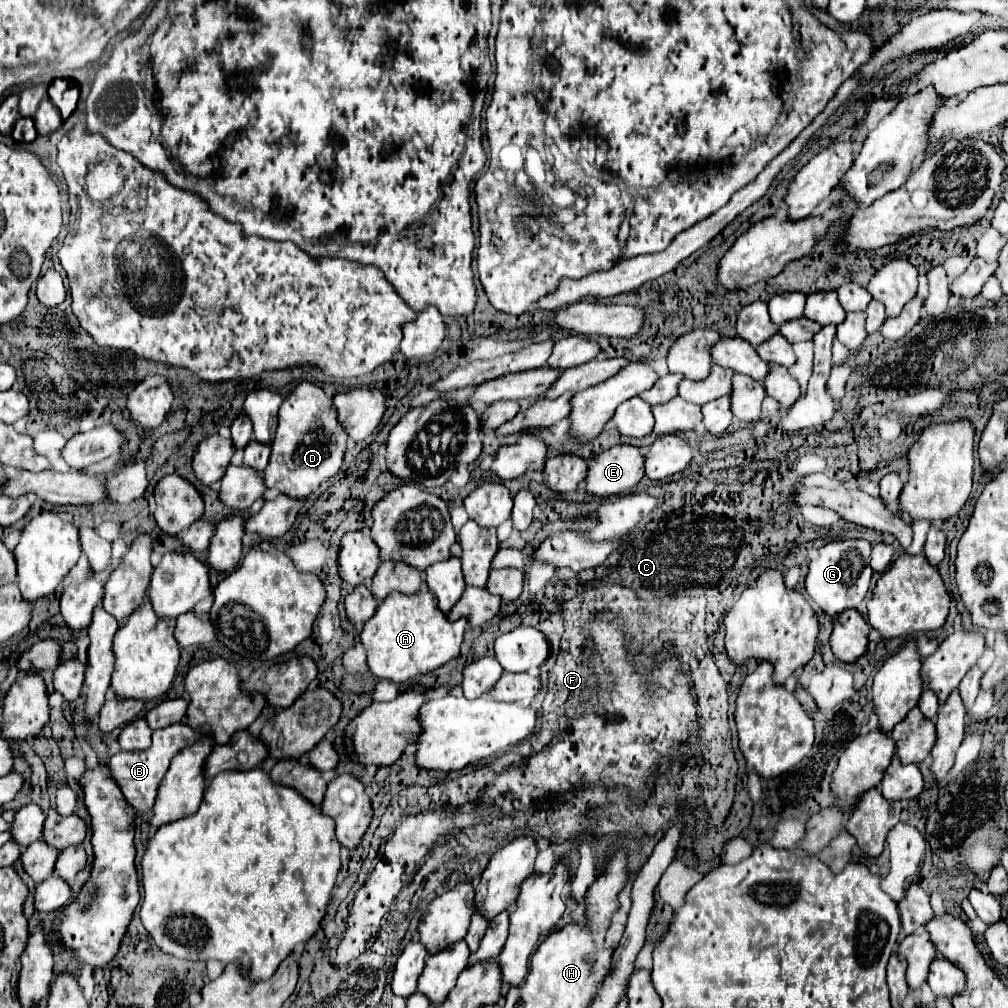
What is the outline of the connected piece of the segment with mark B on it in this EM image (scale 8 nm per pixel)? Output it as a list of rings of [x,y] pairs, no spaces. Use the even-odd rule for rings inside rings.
[[[173,723],[171,727],[163,727],[159,731],[153,731],[153,745],[147,751],[119,751],[109,759],[109,767],[111,773],[115,777],[115,781],[119,783],[127,803],[143,813],[153,809],[155,799],[157,799],[157,789],[161,779],[165,777],[171,759],[185,747],[189,747],[191,743],[195,743],[197,739],[197,731],[193,731],[187,723]]]

